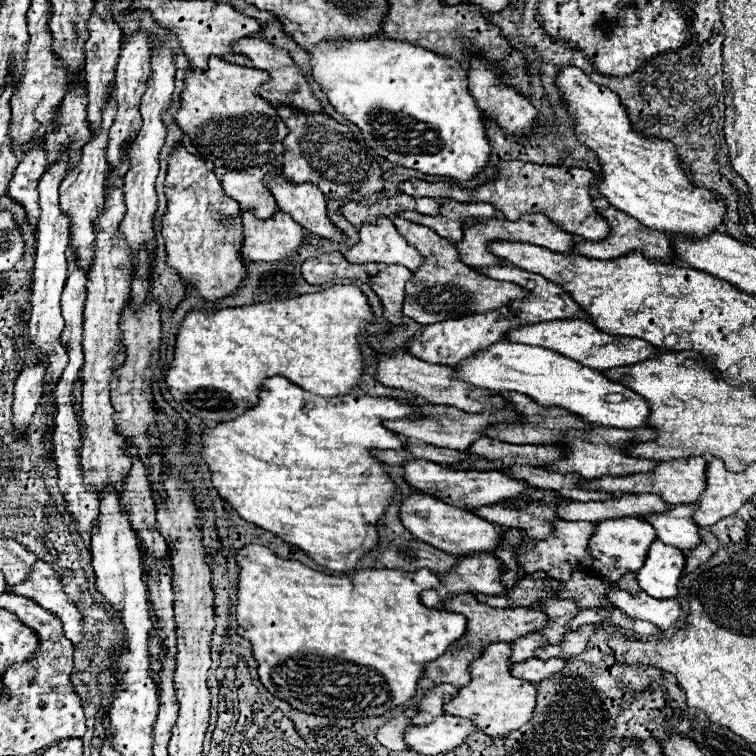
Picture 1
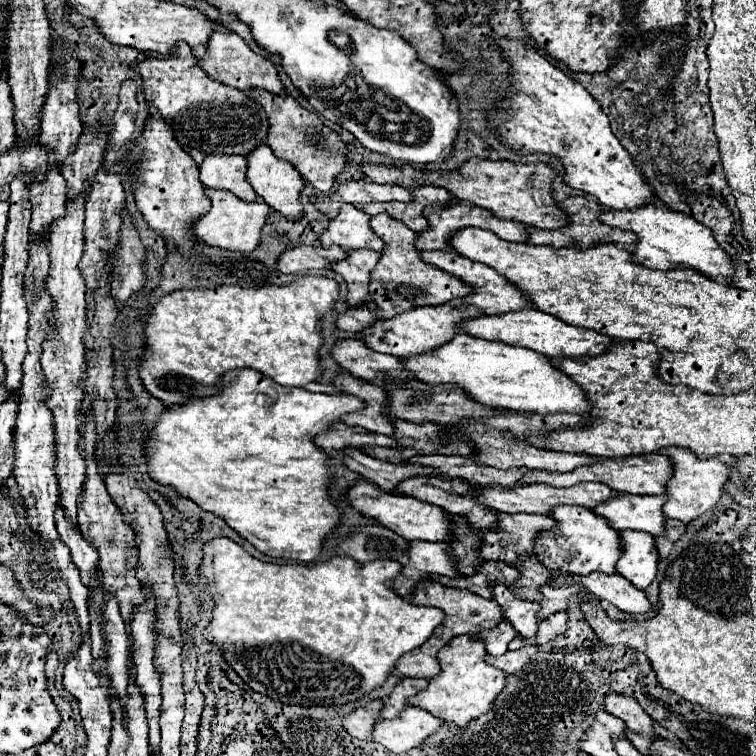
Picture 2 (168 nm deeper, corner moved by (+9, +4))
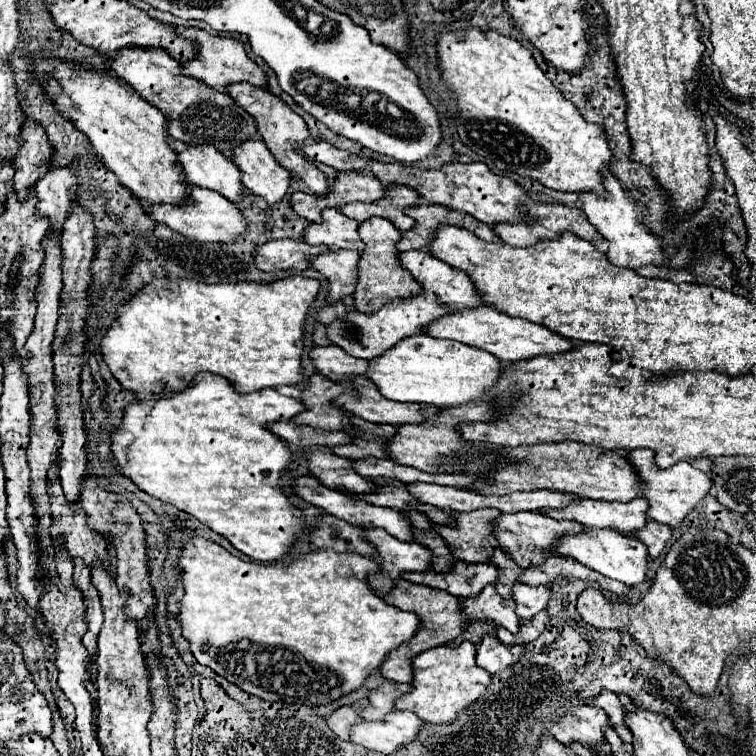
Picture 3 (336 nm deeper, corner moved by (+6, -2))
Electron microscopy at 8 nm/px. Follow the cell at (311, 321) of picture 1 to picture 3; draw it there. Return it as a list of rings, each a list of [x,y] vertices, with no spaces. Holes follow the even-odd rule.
[[[288,275],[288,277],[282,277],[272,283],[238,281],[238,283],[218,283],[218,285],[208,285],[208,283],[202,283],[196,279],[154,279],[152,283],[144,285],[138,293],[134,293],[130,297],[130,301],[126,301],[124,305],[118,307],[116,321],[112,323],[112,327],[106,331],[106,335],[100,341],[100,353],[102,353],[102,359],[108,365],[110,373],[118,379],[118,383],[128,391],[134,391],[136,395],[172,395],[172,393],[184,391],[184,387],[190,383],[190,379],[200,371],[208,371],[208,373],[228,379],[230,385],[238,393],[252,393],[252,391],[276,387],[276,385],[294,385],[302,379],[300,355],[302,355],[304,317],[308,313],[310,303],[318,295],[318,289],[320,289],[320,283],[316,279],[308,279],[308,277],[300,277],[300,275]]]

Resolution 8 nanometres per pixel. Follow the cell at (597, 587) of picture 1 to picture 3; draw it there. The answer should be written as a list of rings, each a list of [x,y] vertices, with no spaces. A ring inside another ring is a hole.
[[[500,549],[494,551],[490,563],[494,563],[498,569],[500,569],[500,575],[498,575],[498,581],[494,583],[498,595],[502,595],[504,599],[510,599],[510,587],[516,583],[516,579],[522,575],[522,569],[512,561],[508,559]]]

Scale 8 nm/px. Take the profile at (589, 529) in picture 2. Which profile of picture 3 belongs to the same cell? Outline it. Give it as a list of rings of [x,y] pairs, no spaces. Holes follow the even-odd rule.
[[[522,511],[522,513],[500,513],[494,521],[494,537],[498,539],[498,547],[514,559],[520,567],[528,565],[538,565],[542,563],[548,555],[556,555],[554,551],[554,541],[564,535],[564,533],[578,533],[582,529],[580,523],[574,521],[558,521],[548,515],[542,515],[538,511]]]

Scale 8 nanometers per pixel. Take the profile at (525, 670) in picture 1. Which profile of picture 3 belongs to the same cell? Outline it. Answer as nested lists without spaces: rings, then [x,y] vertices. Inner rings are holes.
[[[484,635],[476,647],[476,665],[486,669],[488,673],[496,673],[506,667],[512,667],[512,663],[518,661],[522,651],[524,651],[522,645],[508,647],[500,643],[494,635]]]

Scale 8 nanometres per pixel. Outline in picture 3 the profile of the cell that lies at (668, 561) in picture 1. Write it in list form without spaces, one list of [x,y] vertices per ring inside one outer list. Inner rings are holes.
[[[582,527],[580,533],[562,535],[562,539],[558,539],[558,543],[556,543],[556,551],[564,557],[572,557],[572,559],[584,563],[586,567],[590,567],[610,579],[622,581],[624,585],[638,585],[646,577],[646,563],[648,563],[646,545],[640,543],[638,539],[622,535],[608,527],[606,529]]]

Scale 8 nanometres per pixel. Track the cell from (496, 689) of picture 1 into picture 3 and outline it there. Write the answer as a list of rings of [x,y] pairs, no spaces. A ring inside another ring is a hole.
[[[462,641],[458,647],[434,647],[412,659],[414,681],[412,691],[398,697],[394,707],[408,709],[416,713],[426,723],[450,723],[458,717],[458,713],[468,707],[474,699],[480,697],[480,687],[490,685],[490,675],[482,671],[476,663],[476,645],[470,641]]]

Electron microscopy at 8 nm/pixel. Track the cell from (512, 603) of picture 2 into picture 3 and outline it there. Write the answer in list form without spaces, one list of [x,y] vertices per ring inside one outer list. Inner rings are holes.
[[[488,585],[480,591],[478,597],[460,599],[460,609],[472,619],[490,619],[496,625],[504,625],[510,633],[516,633],[520,619],[514,615],[514,601],[502,599],[494,585]]]

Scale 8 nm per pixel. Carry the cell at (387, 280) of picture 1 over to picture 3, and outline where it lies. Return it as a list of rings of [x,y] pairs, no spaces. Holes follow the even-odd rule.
[[[350,249],[328,251],[310,259],[310,267],[322,273],[328,281],[328,301],[336,303],[340,301],[340,297],[354,293],[358,259],[360,253]]]

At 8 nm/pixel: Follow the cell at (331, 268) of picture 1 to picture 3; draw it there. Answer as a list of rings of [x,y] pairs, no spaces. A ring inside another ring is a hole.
[[[274,239],[264,245],[258,245],[252,251],[254,265],[262,271],[288,271],[288,269],[306,269],[306,243],[294,239]]]

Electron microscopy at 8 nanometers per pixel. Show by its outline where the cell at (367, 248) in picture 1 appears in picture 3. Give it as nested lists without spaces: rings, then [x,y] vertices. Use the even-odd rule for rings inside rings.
[[[324,209],[320,223],[310,223],[304,229],[304,241],[310,245],[326,245],[328,249],[356,249],[362,251],[364,243],[358,237],[358,223],[346,215],[342,215],[338,209]]]

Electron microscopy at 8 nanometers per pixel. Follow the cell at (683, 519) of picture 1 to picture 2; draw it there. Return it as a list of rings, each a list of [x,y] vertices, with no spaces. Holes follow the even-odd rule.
[[[619,495],[611,497],[611,501],[603,501],[595,513],[605,517],[611,527],[625,531],[645,531],[653,537],[665,533],[665,515],[663,505],[667,496],[662,495]]]

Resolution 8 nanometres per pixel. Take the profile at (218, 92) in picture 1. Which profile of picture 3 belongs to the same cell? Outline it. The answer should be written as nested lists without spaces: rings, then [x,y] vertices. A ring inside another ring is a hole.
[[[124,47],[120,51],[116,51],[114,59],[110,59],[110,69],[128,85],[132,85],[132,89],[136,93],[140,93],[146,101],[150,101],[156,109],[160,109],[166,117],[168,123],[168,135],[174,139],[184,141],[186,145],[214,145],[220,153],[224,155],[232,155],[232,149],[246,141],[256,137],[256,123],[254,119],[234,103],[234,99],[230,99],[228,93],[224,91],[216,91],[212,87],[206,87],[206,83],[194,79],[194,77],[186,77],[180,73],[180,63],[176,59],[170,59],[170,55],[166,55],[166,51],[162,49],[146,49],[142,51],[140,47]]]

